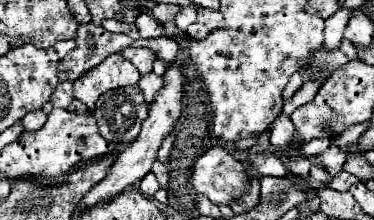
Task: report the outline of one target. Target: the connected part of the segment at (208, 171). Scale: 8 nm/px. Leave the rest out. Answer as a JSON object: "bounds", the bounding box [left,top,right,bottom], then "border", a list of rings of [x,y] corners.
{"bounds":[193,146,249,204],"border":[[[221,146],[207,150],[193,166],[193,188],[213,204],[231,204],[249,188],[249,172]]]}

